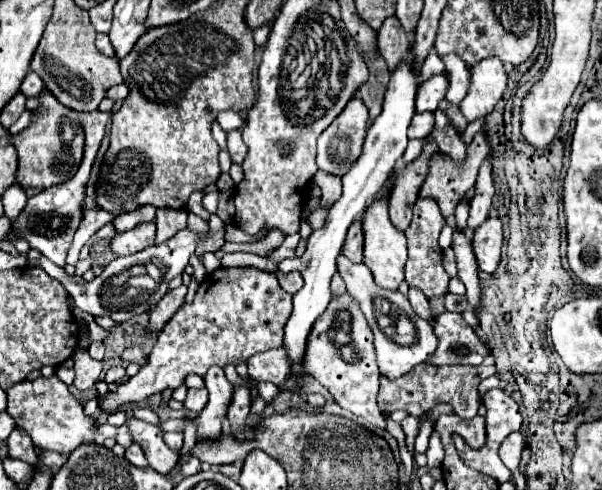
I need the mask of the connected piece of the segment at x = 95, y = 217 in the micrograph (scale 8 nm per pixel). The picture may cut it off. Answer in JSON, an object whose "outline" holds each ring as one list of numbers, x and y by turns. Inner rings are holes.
{"outline":[[85,203,82,204,83,218,75,232,72,245,68,251,66,263,75,265,79,260,81,248,87,243,87,240,105,224,112,222,115,218,113,214,105,210,89,210]]}

